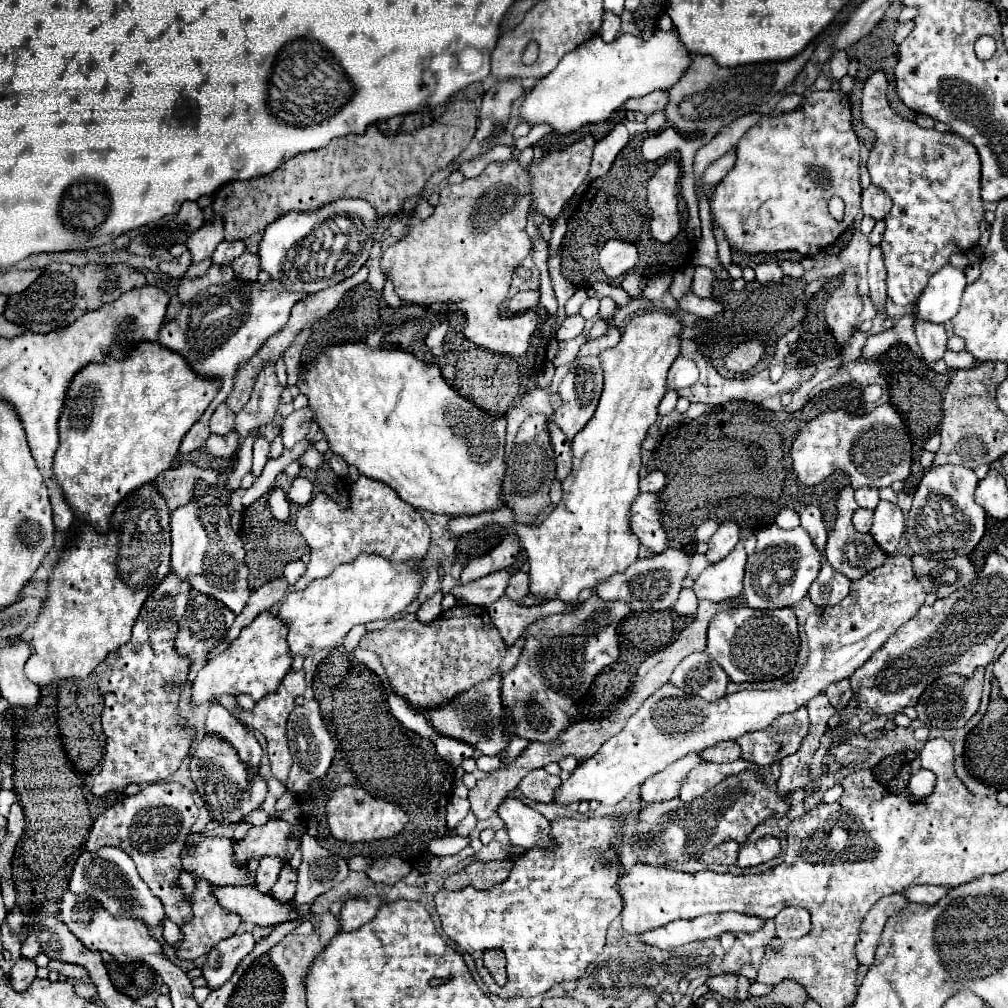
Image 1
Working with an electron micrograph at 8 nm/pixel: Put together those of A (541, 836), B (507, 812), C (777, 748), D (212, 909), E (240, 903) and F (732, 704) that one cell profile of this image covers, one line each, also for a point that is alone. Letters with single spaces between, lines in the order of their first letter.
A B
C
D
E
F

